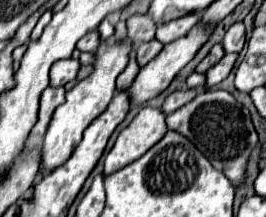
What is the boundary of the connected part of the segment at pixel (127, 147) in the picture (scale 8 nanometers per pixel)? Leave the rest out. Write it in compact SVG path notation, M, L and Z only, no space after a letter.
M144 107L128 127L124 127L118 137L114 147L104 159L104 175L110 175L124 165L136 161L142 157L152 145L156 145L168 131L166 127L166 115L160 109Z

